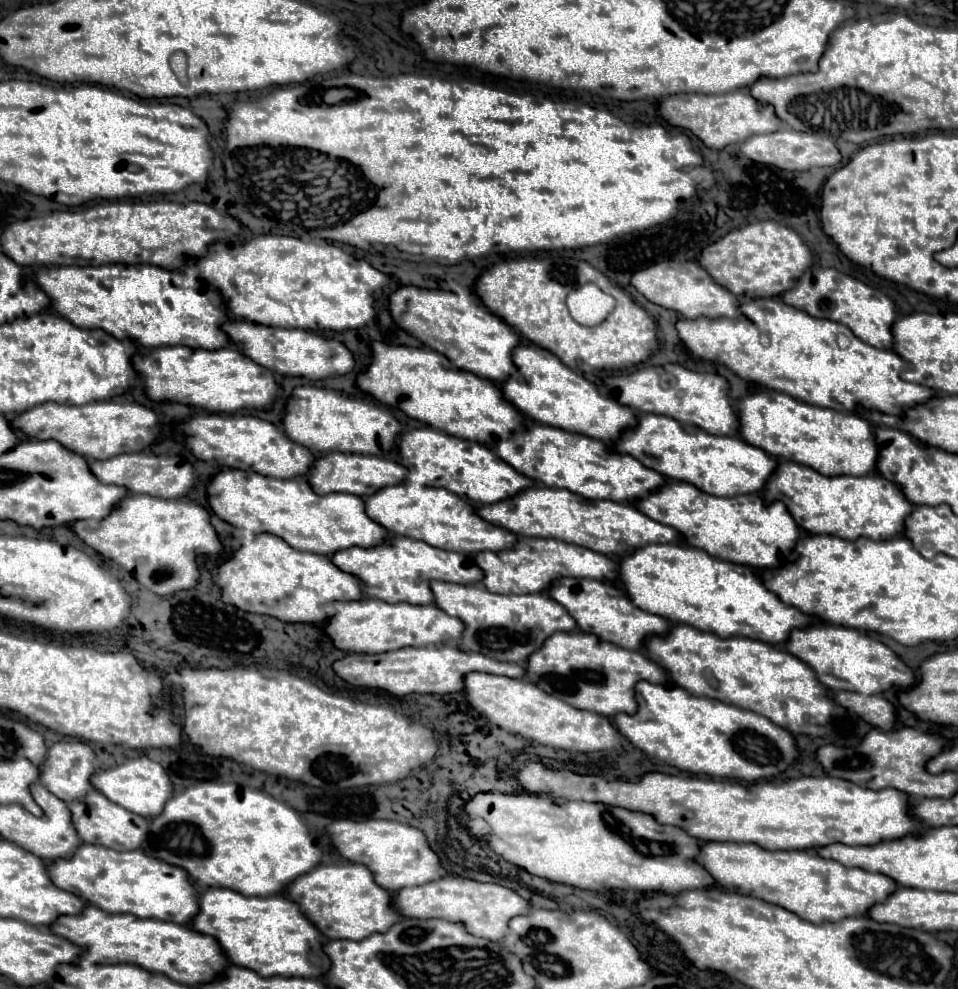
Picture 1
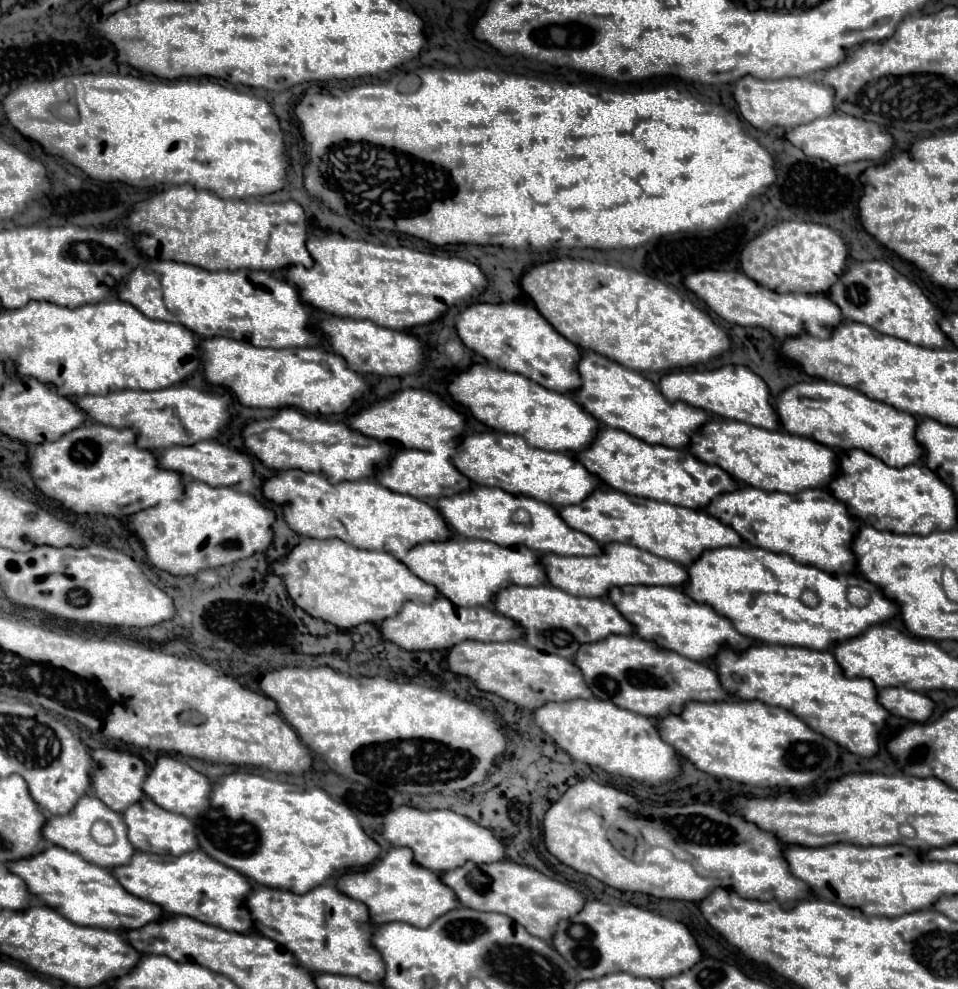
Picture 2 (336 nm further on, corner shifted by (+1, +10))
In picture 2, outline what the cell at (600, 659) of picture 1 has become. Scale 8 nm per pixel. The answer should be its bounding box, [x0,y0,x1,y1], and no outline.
[574,635,728,717]

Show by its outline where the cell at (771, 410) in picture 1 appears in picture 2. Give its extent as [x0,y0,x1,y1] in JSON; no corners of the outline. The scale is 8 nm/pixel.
[774,381,922,467]

